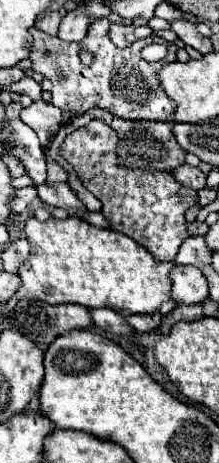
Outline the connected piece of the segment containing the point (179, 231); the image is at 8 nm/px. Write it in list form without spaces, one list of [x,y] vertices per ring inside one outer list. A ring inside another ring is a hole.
[[[96,118],[68,134],[60,146],[60,154],[74,166],[84,186],[102,202],[100,212],[112,230],[132,236],[140,246],[146,246],[156,260],[174,260],[180,244],[190,236],[184,214],[198,204],[196,190],[176,182],[170,172],[146,172],[120,166],[118,136],[106,122]]]

